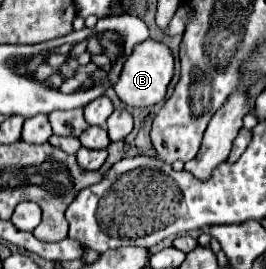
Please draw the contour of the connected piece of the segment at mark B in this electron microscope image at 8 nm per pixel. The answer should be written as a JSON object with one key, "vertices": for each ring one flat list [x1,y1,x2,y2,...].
{"vertices":[[147,38,145,42,141,42,139,46,135,46,133,54,127,58,127,62,123,64,121,76,117,80,117,84,113,86,117,96,121,98,121,102,125,102,127,106,135,106,135,108,149,108,159,104,165,98,167,86,173,78,173,68,175,68,175,60,173,60,173,52,167,44]]}

